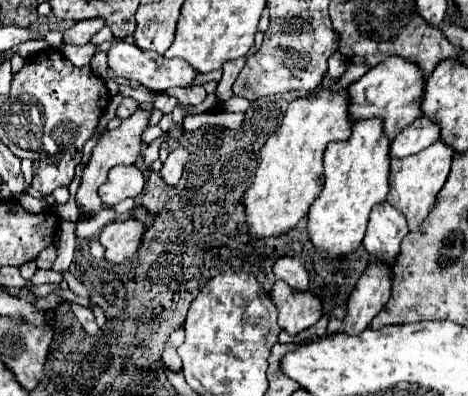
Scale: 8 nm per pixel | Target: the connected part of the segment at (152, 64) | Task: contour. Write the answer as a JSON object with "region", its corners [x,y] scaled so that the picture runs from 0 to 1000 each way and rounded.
{"region":[[[235,96],[235,121],[231,121],[231,167],[239,172],[239,182],[256,197],[269,197],[269,202],[291,202],[325,227],[359,227],[359,222],[372,222],[372,217],[402,217],[419,182],[415,172],[406,172],[406,162],[397,162],[393,152],[380,152],[380,146],[350,146],[350,141],[338,141],[333,131],[295,131],[295,121],[286,121],[286,111],[274,111],[274,106],[261,106],[261,101],[248,101],[248,96]]]}

